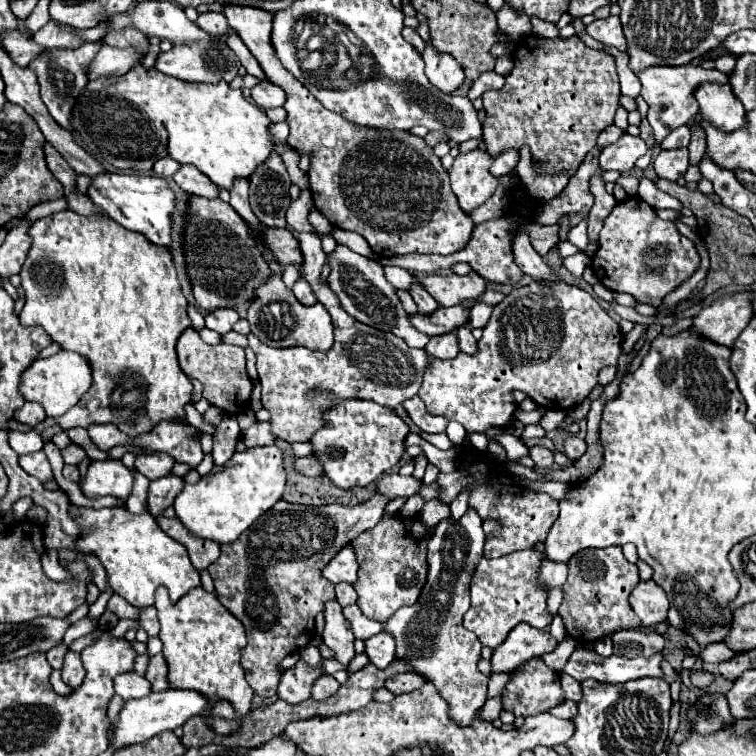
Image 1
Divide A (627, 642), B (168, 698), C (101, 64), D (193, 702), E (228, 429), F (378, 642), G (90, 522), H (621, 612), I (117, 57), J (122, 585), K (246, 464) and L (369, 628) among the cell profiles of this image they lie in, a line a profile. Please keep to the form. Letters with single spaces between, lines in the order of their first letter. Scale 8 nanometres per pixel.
A
B D
C I
E
F
G J
H
K
L

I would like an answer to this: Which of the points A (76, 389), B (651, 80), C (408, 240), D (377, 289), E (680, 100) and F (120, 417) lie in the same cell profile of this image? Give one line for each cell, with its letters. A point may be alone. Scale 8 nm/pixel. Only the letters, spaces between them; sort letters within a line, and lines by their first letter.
A
B E
C
D
F

